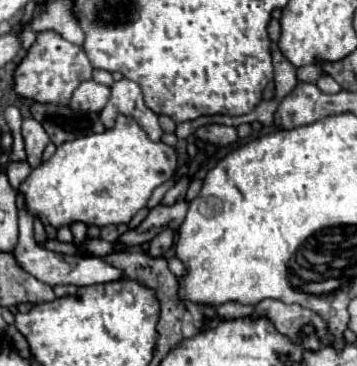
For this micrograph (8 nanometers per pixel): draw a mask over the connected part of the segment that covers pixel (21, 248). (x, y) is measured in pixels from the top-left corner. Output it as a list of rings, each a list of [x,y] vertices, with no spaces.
[[[18,195],[16,197],[18,209],[20,209],[20,241],[16,245],[16,249],[12,251],[14,259],[18,261],[18,265],[28,271],[30,275],[34,275],[36,279],[40,279],[42,283],[48,283],[50,287],[56,285],[92,285],[92,283],[108,283],[108,281],[116,281],[120,279],[120,271],[108,263],[104,263],[100,257],[72,257],[72,255],[64,255],[64,253],[54,253],[48,251],[44,247],[40,247],[34,241],[34,227],[32,227],[32,217],[26,213],[24,209],[24,197]]]

